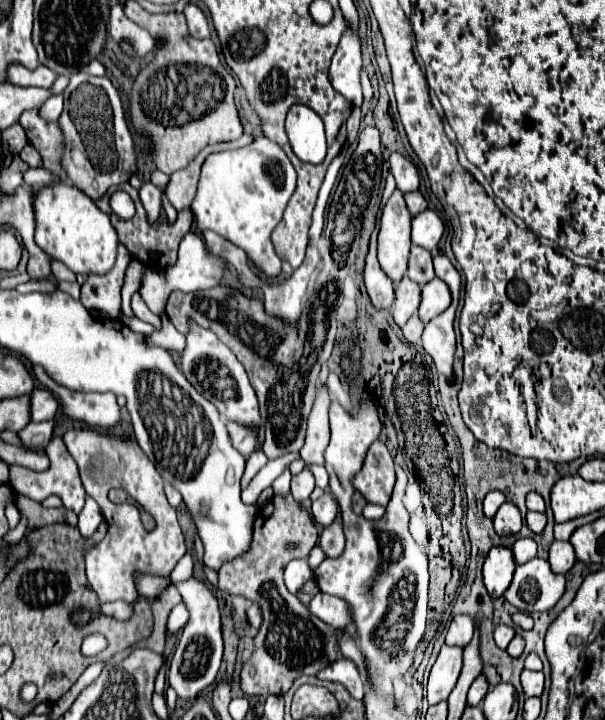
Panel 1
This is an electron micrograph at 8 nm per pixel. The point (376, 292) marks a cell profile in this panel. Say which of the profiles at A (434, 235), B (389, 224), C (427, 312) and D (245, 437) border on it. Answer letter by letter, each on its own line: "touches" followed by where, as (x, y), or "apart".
A: apart
B: touches (380, 263)
C: apart
D: apart

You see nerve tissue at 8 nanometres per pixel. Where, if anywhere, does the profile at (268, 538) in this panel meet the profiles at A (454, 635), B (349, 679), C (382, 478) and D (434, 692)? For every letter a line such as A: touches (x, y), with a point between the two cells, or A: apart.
A: apart
B: touches (327, 666)
C: apart
D: apart

